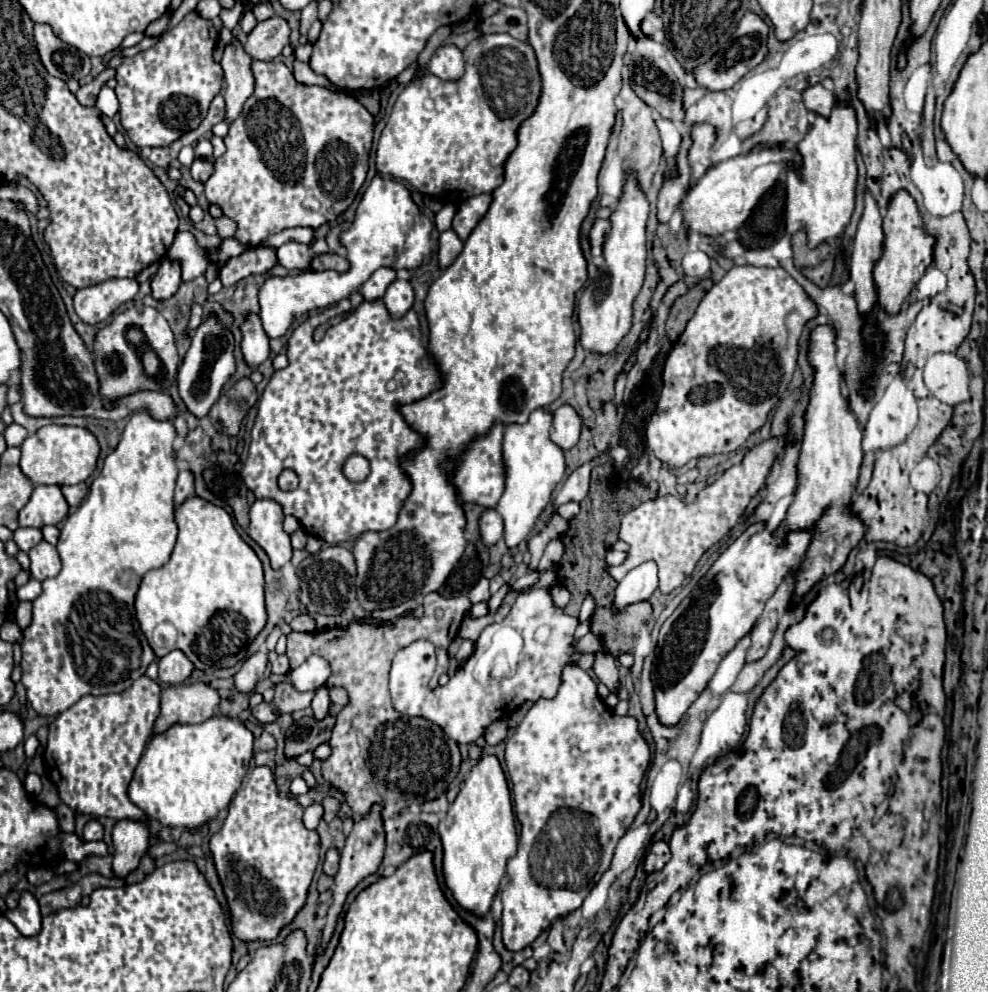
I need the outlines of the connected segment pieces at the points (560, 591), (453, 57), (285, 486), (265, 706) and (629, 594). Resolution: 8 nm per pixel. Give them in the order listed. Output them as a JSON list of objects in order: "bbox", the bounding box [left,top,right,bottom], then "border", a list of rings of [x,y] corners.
[{"bbox":[551,584,571,608],"border":[[[561,584],[551,586],[551,594],[553,594],[555,604],[557,604],[557,606],[561,606],[561,608],[571,600],[571,592],[569,592],[565,586],[561,586]]]},{"bbox":[429,44,463,80],"border":[[[455,44],[437,48],[429,60],[429,72],[441,80],[459,80],[463,76],[463,52]]]},{"bbox":[278,469,299,491],"border":[[[290,469],[282,471],[278,477],[278,486],[283,491],[294,490],[299,484],[299,479],[296,473]]]},{"bbox":[253,702,277,724],"border":[[[261,702],[259,706],[253,708],[253,716],[261,722],[261,724],[273,724],[277,720],[277,708],[271,702]]]},{"bbox":[615,560,659,610],"border":[[[653,560],[629,570],[627,576],[617,586],[615,608],[621,610],[633,602],[651,598],[651,594],[657,590],[657,580],[659,580],[657,564],[653,564]]]}]

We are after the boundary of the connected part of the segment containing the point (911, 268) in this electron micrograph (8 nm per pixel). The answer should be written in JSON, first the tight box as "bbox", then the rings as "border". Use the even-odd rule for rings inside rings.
{"bbox":[873,190,937,314],"border":[[[905,190],[897,192],[887,208],[887,214],[883,218],[883,232],[885,232],[885,244],[883,244],[883,256],[873,268],[873,280],[877,284],[879,304],[891,312],[897,314],[901,306],[905,304],[905,298],[909,296],[911,288],[919,282],[919,278],[925,274],[929,264],[933,262],[933,244],[937,244],[935,236],[929,236],[925,232],[925,224],[921,218],[921,212],[917,208],[917,202],[913,196]]]}

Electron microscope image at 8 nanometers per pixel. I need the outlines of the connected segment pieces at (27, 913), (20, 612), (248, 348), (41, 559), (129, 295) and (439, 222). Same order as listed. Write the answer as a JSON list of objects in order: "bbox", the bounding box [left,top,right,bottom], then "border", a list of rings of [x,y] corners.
[{"bbox":[5,892,41,936],"border":[[[23,892],[19,906],[15,910],[7,910],[5,916],[15,924],[15,928],[23,936],[37,936],[41,932],[39,904],[31,892]]]},{"bbox":[15,602,33,630],"border":[[[21,602],[21,604],[17,606],[15,620],[17,620],[17,624],[19,624],[21,630],[29,628],[29,620],[33,620],[33,614],[31,614],[31,602]]]},{"bbox":[241,316,269,366],"border":[[[249,316],[243,324],[243,342],[241,350],[249,366],[259,366],[269,356],[269,338],[261,326],[259,316]]]},{"bbox":[29,540,61,582],"border":[[[41,540],[41,544],[31,548],[29,558],[31,556],[33,556],[33,578],[37,578],[39,582],[59,574],[61,558],[59,558],[59,552],[57,552],[57,548],[53,544]]]},{"bbox":[75,280,139,324],"border":[[[105,280],[105,284],[95,284],[75,292],[75,312],[87,324],[105,322],[121,304],[135,298],[139,290],[137,280]]]},{"bbox":[435,204,457,232],"border":[[[445,204],[445,206],[437,212],[437,216],[435,216],[435,226],[437,226],[439,232],[445,232],[445,230],[451,228],[451,220],[453,220],[455,212],[457,212],[457,210],[455,210],[453,204]]]}]

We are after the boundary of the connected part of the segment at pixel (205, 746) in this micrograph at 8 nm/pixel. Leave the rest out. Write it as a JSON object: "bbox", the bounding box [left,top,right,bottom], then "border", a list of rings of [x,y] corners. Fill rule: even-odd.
{"bbox":[129,716,253,828],"border":[[[213,716],[201,724],[173,724],[149,738],[129,784],[129,798],[163,826],[197,828],[231,802],[251,758],[253,734],[237,718]]]}

